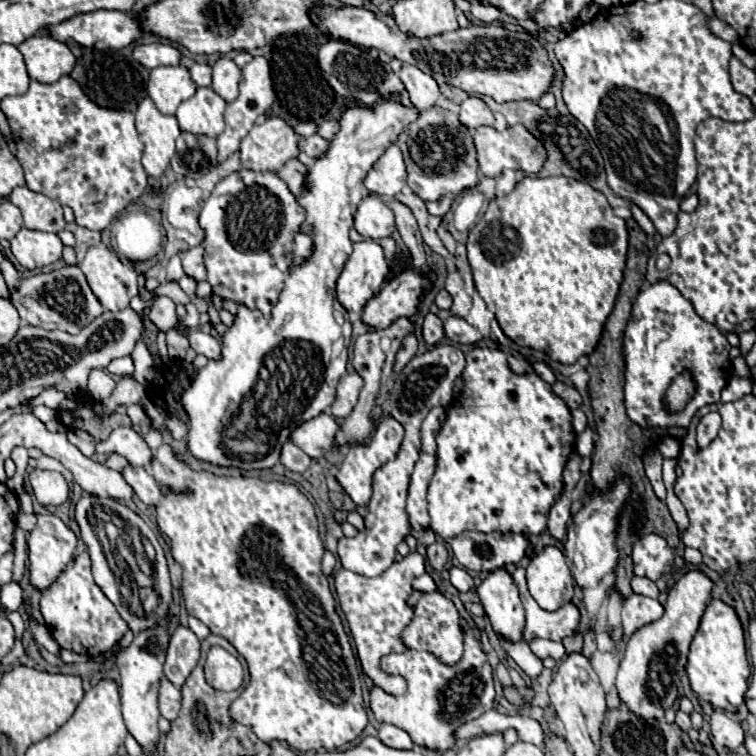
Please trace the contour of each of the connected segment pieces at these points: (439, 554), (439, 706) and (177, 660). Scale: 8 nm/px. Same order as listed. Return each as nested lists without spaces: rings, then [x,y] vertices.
[[[432,543],[426,547],[426,559],[436,571],[442,571],[446,561],[448,561],[448,551],[442,543]]]
[[[464,631],[464,659],[456,667],[442,667],[442,663],[428,651],[408,649],[400,655],[384,655],[380,659],[380,669],[388,675],[402,675],[408,681],[408,691],[400,697],[394,697],[374,687],[370,691],[370,709],[380,721],[404,729],[420,747],[440,751],[450,749],[454,745],[456,727],[494,707],[492,667],[488,665],[486,653],[474,639],[472,631]]]
[[[180,625],[170,637],[166,663],[164,663],[164,675],[176,687],[182,687],[186,677],[196,667],[198,659],[200,659],[200,639],[188,627]]]

